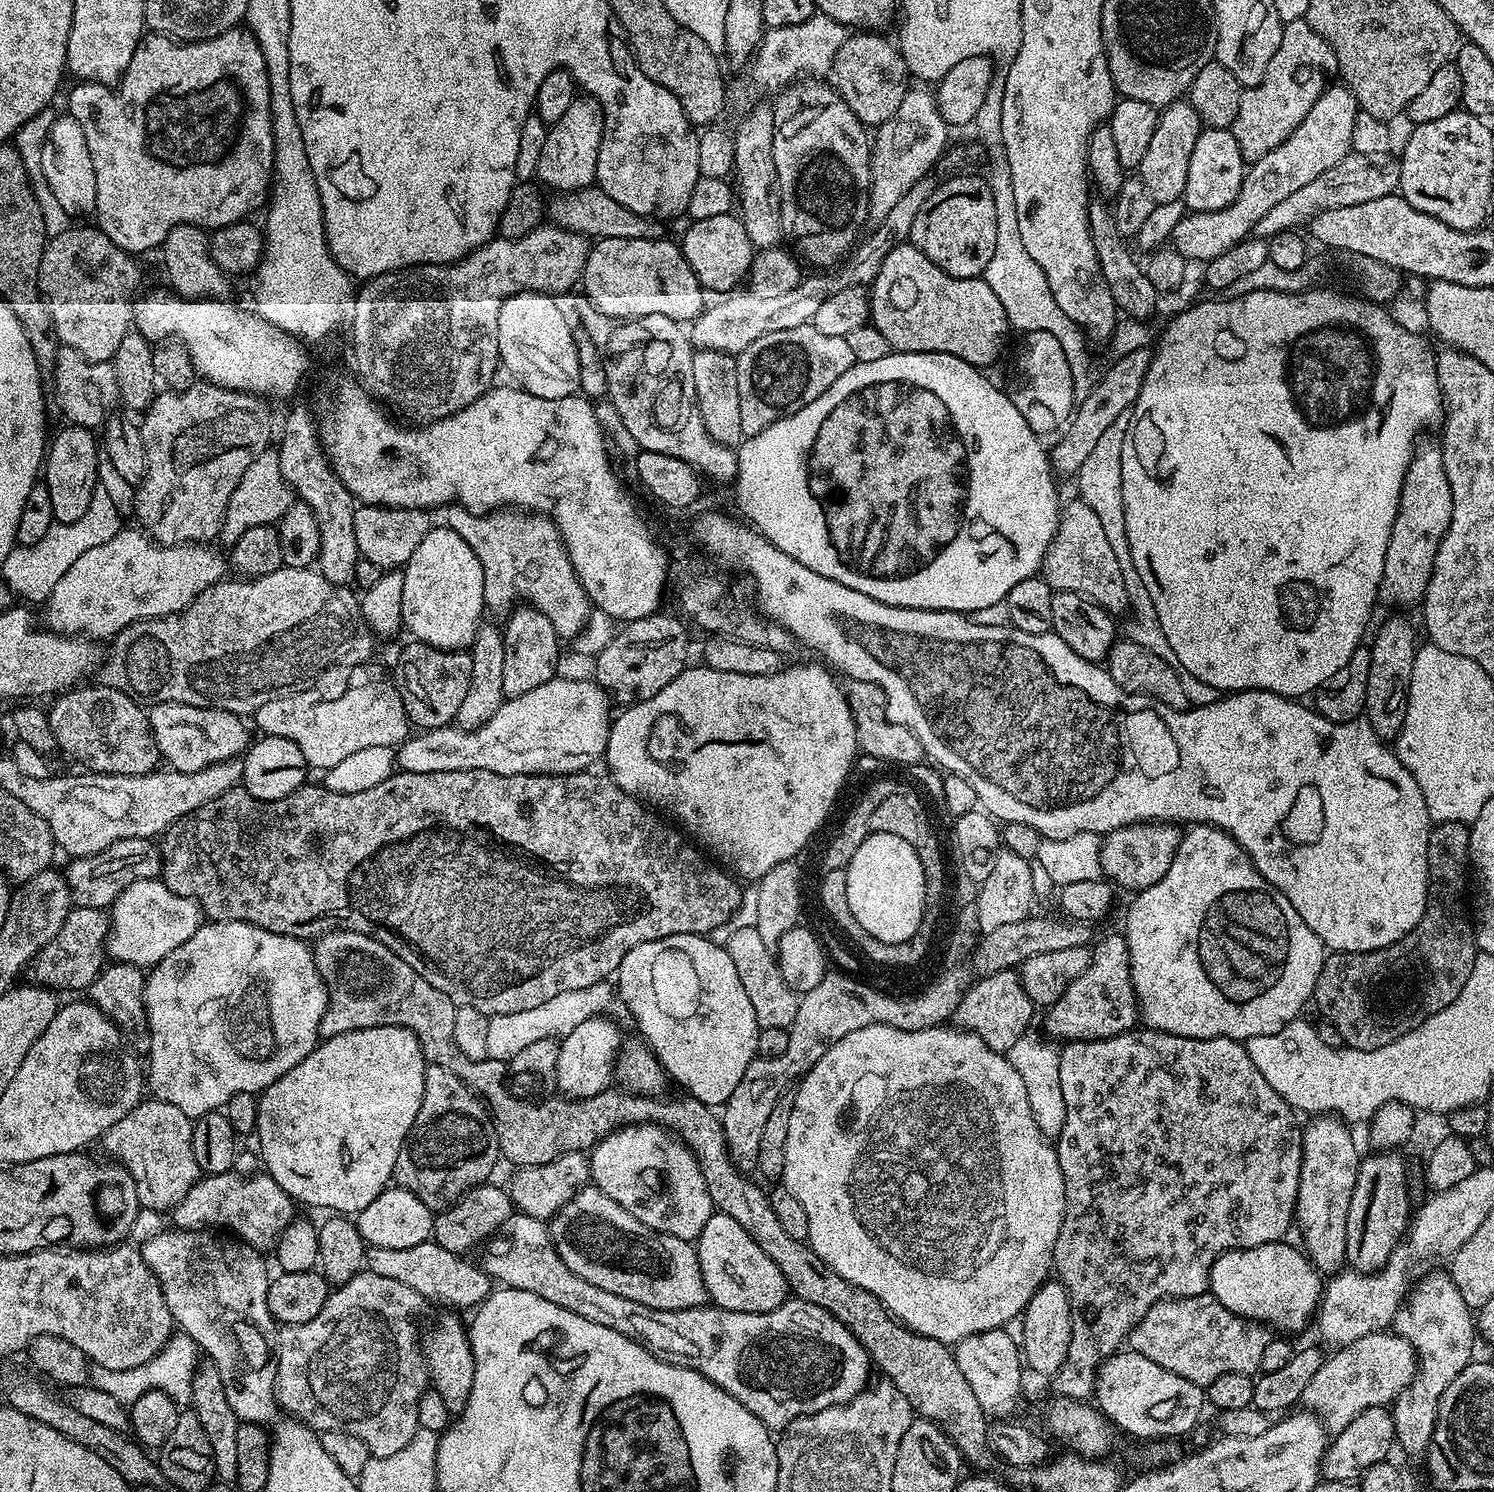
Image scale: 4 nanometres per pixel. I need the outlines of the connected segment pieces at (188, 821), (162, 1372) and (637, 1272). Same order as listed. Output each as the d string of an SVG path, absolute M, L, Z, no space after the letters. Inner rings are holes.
M481 768L434 774L400 770L387 776L378 786L370 786L370 790L358 790L358 794L338 794L319 783L306 782L286 798L277 800L259 800L244 787L237 786L198 806L198 810L186 814L181 820L174 821L162 833L158 840L160 876L174 894L196 901L209 921L241 920L283 936L295 934L296 920L308 920L308 916L316 916L316 912L328 912L328 908L358 912L363 906L364 912L372 912L372 916L380 916L380 920L396 924L396 928L400 928L404 936L412 936L412 940L416 940L428 956L440 960L440 964L444 964L444 968L448 968L460 984L468 984L476 996L484 996L484 1000L472 1000L474 1010L482 1010L482 1014L488 1017L530 1010L533 1006L542 1006L542 1002L550 1002L554 994L605 983L619 969L627 952L642 942L687 932L711 934L716 928L729 923L742 903L742 888L735 884L737 881L723 867L709 862L695 843L685 839L671 823L663 824L655 811L649 810L635 796L626 794L607 775L595 776L594 773L585 770L569 772L567 776L507 776ZM315 836L320 839L320 853L308 852L308 840Z
M177 1331L166 1342L162 1351L154 1358L150 1358L150 1362L146 1362L134 1370L122 1370L121 1372L97 1367L91 1373L90 1380L95 1387L106 1390L106 1394L118 1398L118 1402L122 1402L126 1406L131 1406L142 1393L150 1390L162 1390L162 1394L170 1394L176 1404L188 1406L192 1403L194 1374L201 1363L201 1354L200 1349L196 1347L194 1338Z
M585 1186L564 1202L550 1220L550 1231L558 1258L562 1258L562 1262L566 1262L566 1266L570 1266L578 1278L586 1278L586 1282L591 1282L601 1290L610 1290L610 1294L642 1302L642 1306L650 1306L654 1310L690 1310L709 1303L695 1247L689 1241L674 1238L638 1222L630 1210L618 1206L614 1198L602 1194L598 1187Z

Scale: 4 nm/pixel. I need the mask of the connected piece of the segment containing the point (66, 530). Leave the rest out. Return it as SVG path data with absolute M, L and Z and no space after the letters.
M98 486L90 498L90 506L86 506L86 514L78 518L78 522L69 524L53 523L52 529L42 538L42 542L34 542L34 546L19 546L12 549L2 566L3 579L14 589L15 595L24 600L47 601L48 596L58 586L62 574L78 562L86 550L94 550L94 546L102 546L102 542L110 542L121 532L120 512L116 509L116 500L104 489Z

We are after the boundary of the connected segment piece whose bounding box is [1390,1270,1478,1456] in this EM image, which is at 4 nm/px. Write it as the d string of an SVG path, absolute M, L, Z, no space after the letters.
M1429 1271L1427 1274L1421 1275L1424 1276L1421 1280L1419 1277L1415 1281L1414 1287L1404 1297L1404 1303L1400 1305L1391 1323L1396 1335L1406 1338L1406 1342L1410 1342L1410 1346L1416 1351L1418 1357L1416 1377L1406 1386L1406 1390L1402 1390L1402 1394L1396 1396L1390 1405L1394 1430L1396 1431L1395 1443L1398 1448L1404 1452L1409 1452L1412 1456L1418 1455L1419 1452L1420 1455L1427 1453L1428 1446L1432 1442L1434 1426L1438 1422L1438 1402L1442 1398L1446 1386L1450 1386L1450 1382L1454 1382L1454 1378L1458 1378L1461 1370L1472 1363L1471 1347L1478 1335L1473 1309L1469 1308L1468 1303L1462 1298L1462 1294L1458 1294L1458 1286L1454 1286L1451 1275L1447 1271L1436 1271Z

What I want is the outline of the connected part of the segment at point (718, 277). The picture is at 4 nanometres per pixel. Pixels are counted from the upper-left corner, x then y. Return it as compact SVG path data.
M727 212L726 214L718 214L718 218L702 218L691 221L687 226L689 228L684 232L682 251L686 262L692 267L698 278L700 287L709 293L731 293L735 289L732 287L739 280L741 283L747 277L754 255L752 243L746 238L746 232L739 215Z

